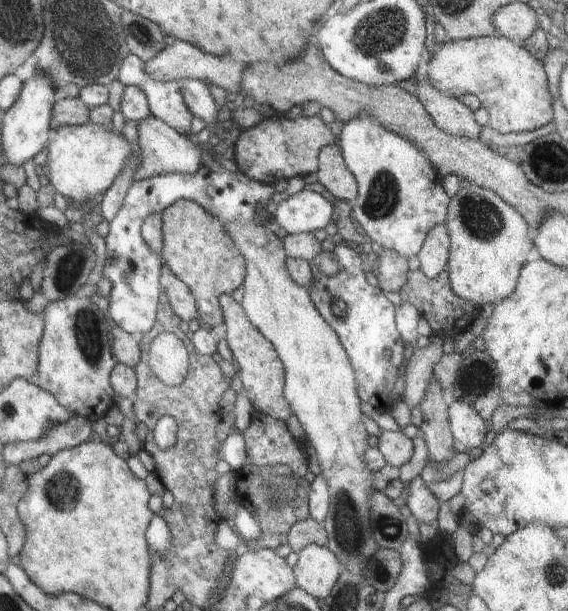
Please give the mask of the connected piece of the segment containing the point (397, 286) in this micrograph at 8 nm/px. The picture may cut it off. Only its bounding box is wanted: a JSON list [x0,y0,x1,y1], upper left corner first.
[374,249,408,292]

